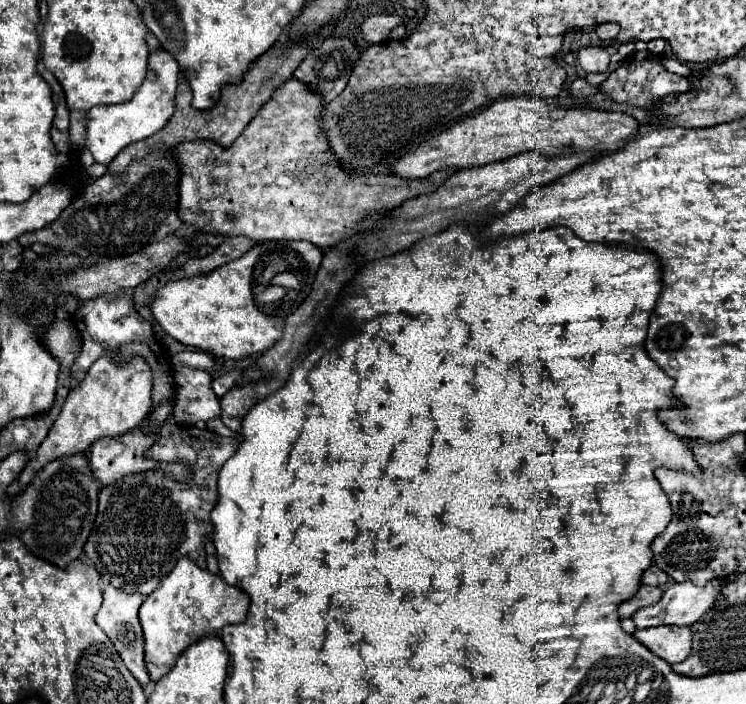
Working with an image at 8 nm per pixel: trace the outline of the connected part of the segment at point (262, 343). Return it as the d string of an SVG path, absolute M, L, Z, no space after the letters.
M267 241L205 275L167 281L149 303L153 319L175 341L221 359L261 355L283 335L283 323L309 295L323 253L307 241Z

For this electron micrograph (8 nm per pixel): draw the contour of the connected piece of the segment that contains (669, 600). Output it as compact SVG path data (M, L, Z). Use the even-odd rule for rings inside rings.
M715 579L705 587L697 587L691 581L671 583L669 589L663 593L661 601L647 609L639 609L633 615L633 621L637 629L659 627L659 625L689 627L703 613L711 609L711 605L719 595L719 585L721 585L721 579Z

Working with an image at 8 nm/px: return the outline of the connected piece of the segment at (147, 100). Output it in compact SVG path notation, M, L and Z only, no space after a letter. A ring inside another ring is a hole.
M163 49L153 51L149 55L147 77L143 85L135 91L133 99L119 105L99 105L87 113L87 149L93 153L93 159L97 163L109 165L123 147L135 141L143 141L155 135L159 129L163 129L173 115L177 85L179 85L177 61Z

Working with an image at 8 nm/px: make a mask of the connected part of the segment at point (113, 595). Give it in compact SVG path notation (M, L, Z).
M107 585L103 589L103 605L97 611L95 621L105 631L105 635L113 641L113 645L115 645L117 653L121 655L123 663L127 665L127 669L145 687L149 683L149 673L143 665L143 631L141 631L141 623L139 623L139 615L137 615L143 599L145 599L145 595L141 595L141 593L123 593L121 589L115 589L115 587Z

